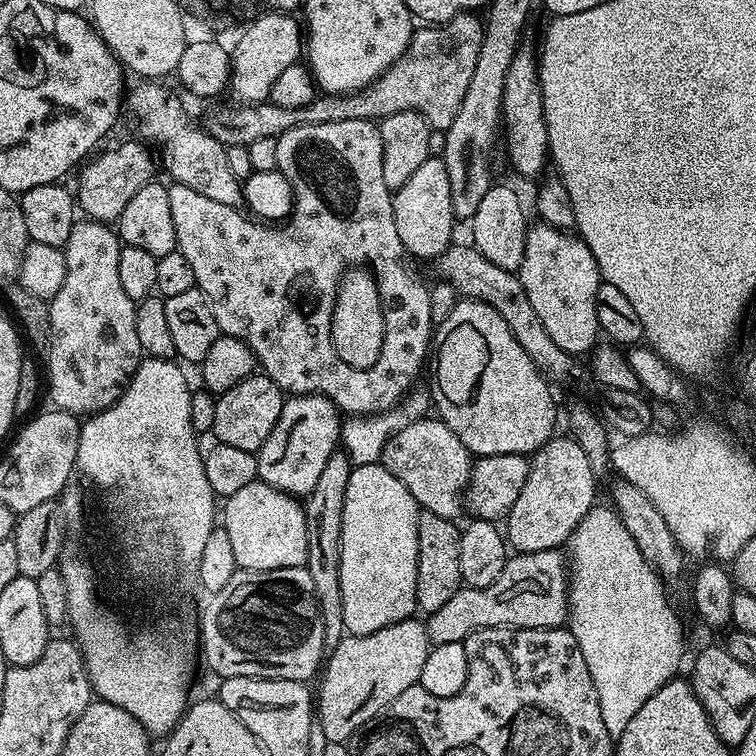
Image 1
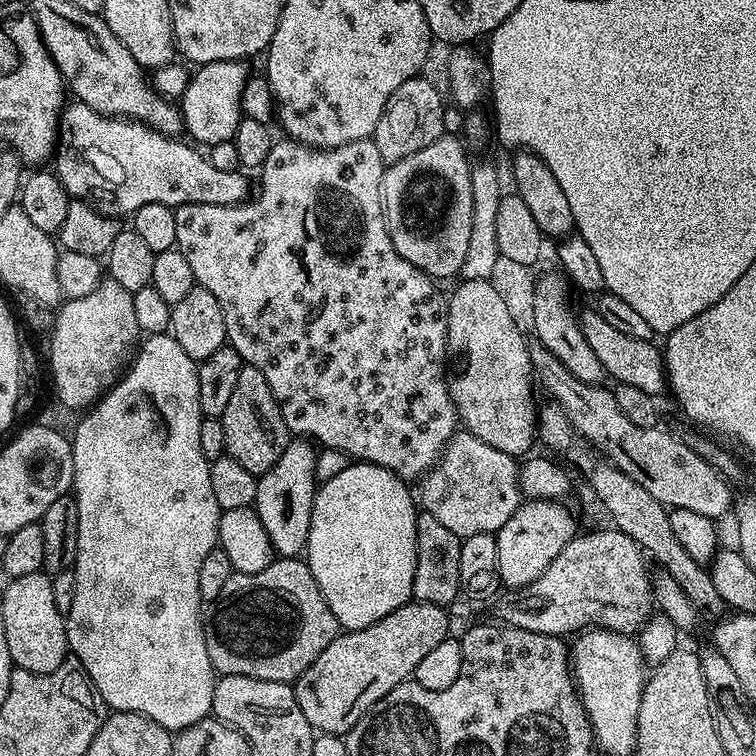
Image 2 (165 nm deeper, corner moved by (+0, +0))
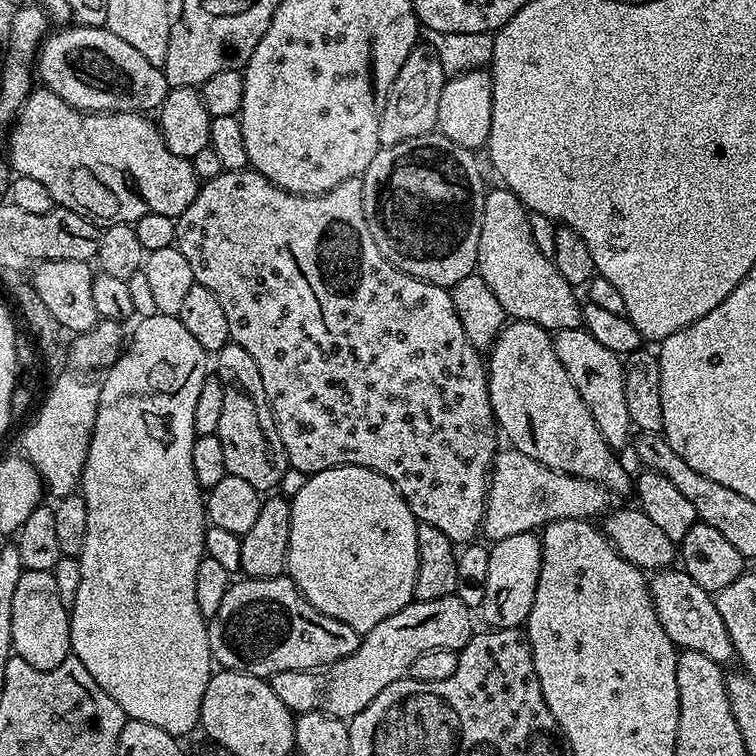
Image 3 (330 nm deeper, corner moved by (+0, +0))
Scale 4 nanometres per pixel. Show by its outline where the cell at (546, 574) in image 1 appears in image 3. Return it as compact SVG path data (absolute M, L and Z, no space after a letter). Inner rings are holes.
M680 568L663 569L649 581L649 592L659 624L672 643L679 649L705 653L708 658L721 666L735 659L733 643L722 623L713 595L702 590L688 574Z

